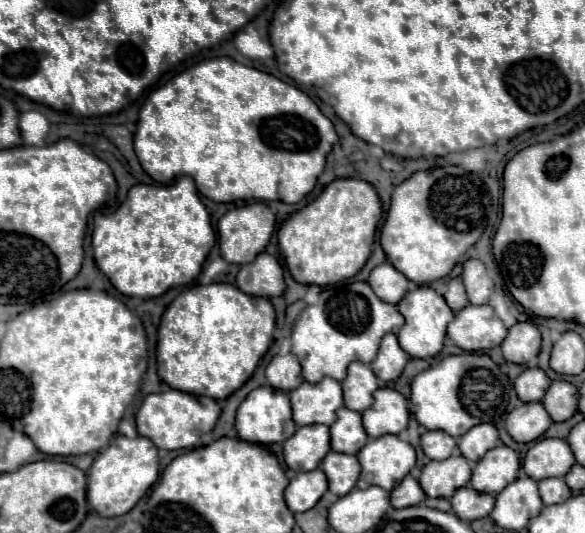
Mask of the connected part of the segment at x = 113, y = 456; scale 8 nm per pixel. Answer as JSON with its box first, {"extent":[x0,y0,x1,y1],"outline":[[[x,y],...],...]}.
{"extent":[88,435,158,517],"outline":[[[114,435],[110,445],[98,453],[98,457],[94,459],[94,463],[88,471],[88,503],[100,517],[124,515],[146,495],[146,491],[154,485],[156,479],[158,479],[158,449],[156,449],[156,445],[146,437],[130,439],[124,435]]]}

